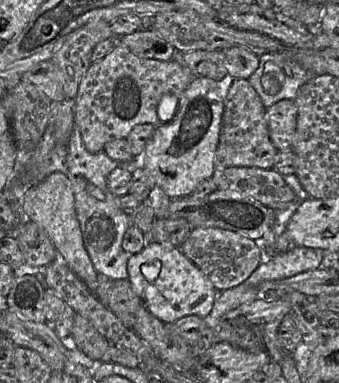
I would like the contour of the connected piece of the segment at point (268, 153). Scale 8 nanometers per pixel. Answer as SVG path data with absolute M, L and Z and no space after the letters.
M234 79L227 92L215 169L226 167L258 167L272 169L278 150L273 145L266 120L266 108L247 79Z

